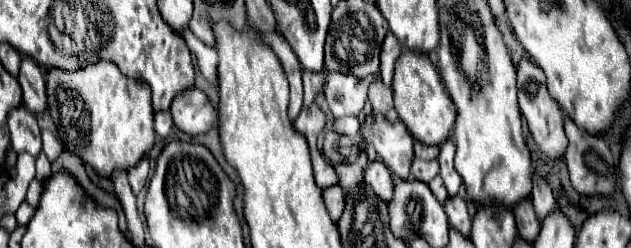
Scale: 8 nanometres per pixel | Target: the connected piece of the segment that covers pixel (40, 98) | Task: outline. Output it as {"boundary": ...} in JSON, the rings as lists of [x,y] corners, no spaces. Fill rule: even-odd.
{"boundary":[[[24,58],[22,68],[18,74],[18,82],[22,86],[22,98],[24,106],[38,114],[46,110],[46,82],[44,82],[44,70],[32,60]]]}

